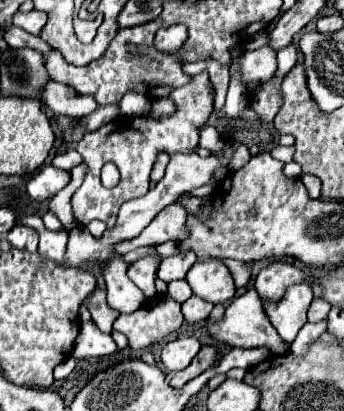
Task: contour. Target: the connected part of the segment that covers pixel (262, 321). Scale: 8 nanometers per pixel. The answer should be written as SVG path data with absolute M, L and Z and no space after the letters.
M251 288L249 292L245 292L243 296L235 298L231 302L231 306L225 310L225 316L221 320L207 320L205 326L207 334L215 340L215 342L223 342L227 346L239 346L239 348L257 348L257 346L265 346L269 348L273 354L283 354L289 346L287 342L281 340L281 336L275 332L275 328L271 328L263 306L261 306L261 298L259 294Z

